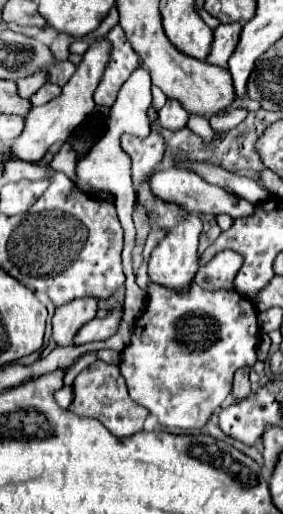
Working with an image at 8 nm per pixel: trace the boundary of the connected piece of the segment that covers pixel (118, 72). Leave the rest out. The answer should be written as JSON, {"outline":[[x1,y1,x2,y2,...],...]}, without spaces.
{"outline":[[117,24,105,34,107,42,111,42,109,62,105,66,105,74,97,86,93,100,97,106,111,106,117,100,117,92,125,84,125,80,139,68,139,56,131,48,125,38,123,28]]}

